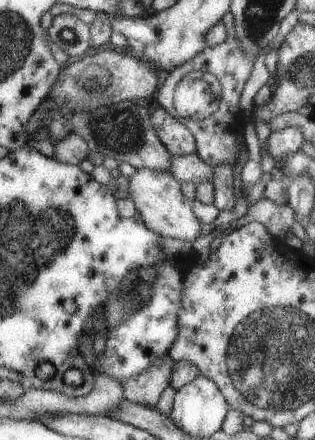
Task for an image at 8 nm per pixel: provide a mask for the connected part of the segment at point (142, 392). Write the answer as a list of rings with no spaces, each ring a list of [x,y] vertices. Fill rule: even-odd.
[[[166,354],[142,373],[128,377],[122,382],[123,398],[142,406],[156,406],[162,392],[171,384],[174,363],[173,358]]]

